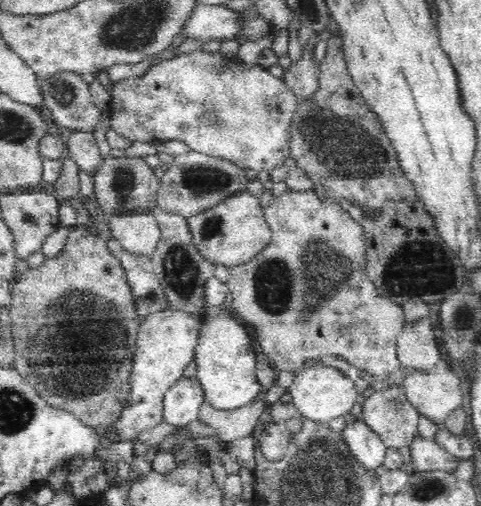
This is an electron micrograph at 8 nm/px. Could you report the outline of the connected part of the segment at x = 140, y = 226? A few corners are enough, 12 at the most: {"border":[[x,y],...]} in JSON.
{"border":[[151,212],[109,218],[128,253],[152,258],[161,240]]}

